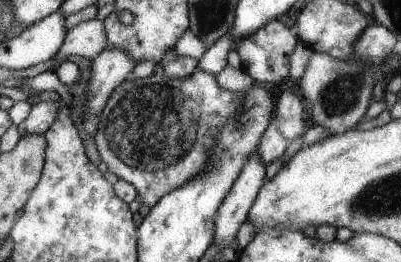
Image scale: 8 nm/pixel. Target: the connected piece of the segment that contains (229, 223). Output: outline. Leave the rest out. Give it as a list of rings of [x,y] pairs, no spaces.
[[[256,151],[248,156],[248,162],[244,164],[240,176],[234,180],[234,184],[224,196],[222,204],[216,210],[214,218],[214,244],[226,246],[236,237],[240,224],[248,216],[248,210],[252,206],[264,178],[264,164],[260,162]]]

